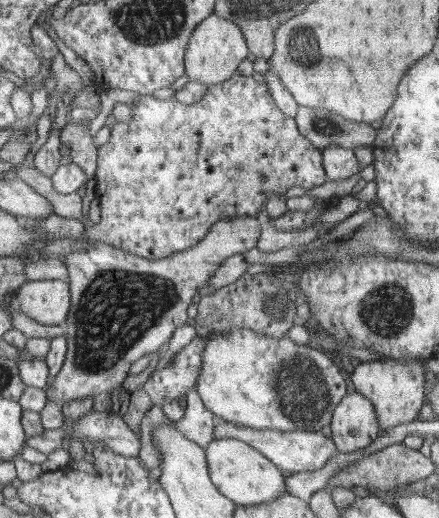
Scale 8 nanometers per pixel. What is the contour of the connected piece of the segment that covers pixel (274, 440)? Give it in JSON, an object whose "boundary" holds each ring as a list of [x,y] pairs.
{"boundary":[[[217,418],[214,437],[215,439],[240,439],[246,441],[246,443],[250,443],[252,447],[256,447],[256,449],[262,451],[262,453],[271,458],[272,461],[275,461],[276,465],[282,470],[293,473],[322,469],[339,453],[338,445],[336,441],[334,441],[334,437],[328,438],[322,431],[289,432],[270,428],[263,430],[235,424],[223,418]]]}

